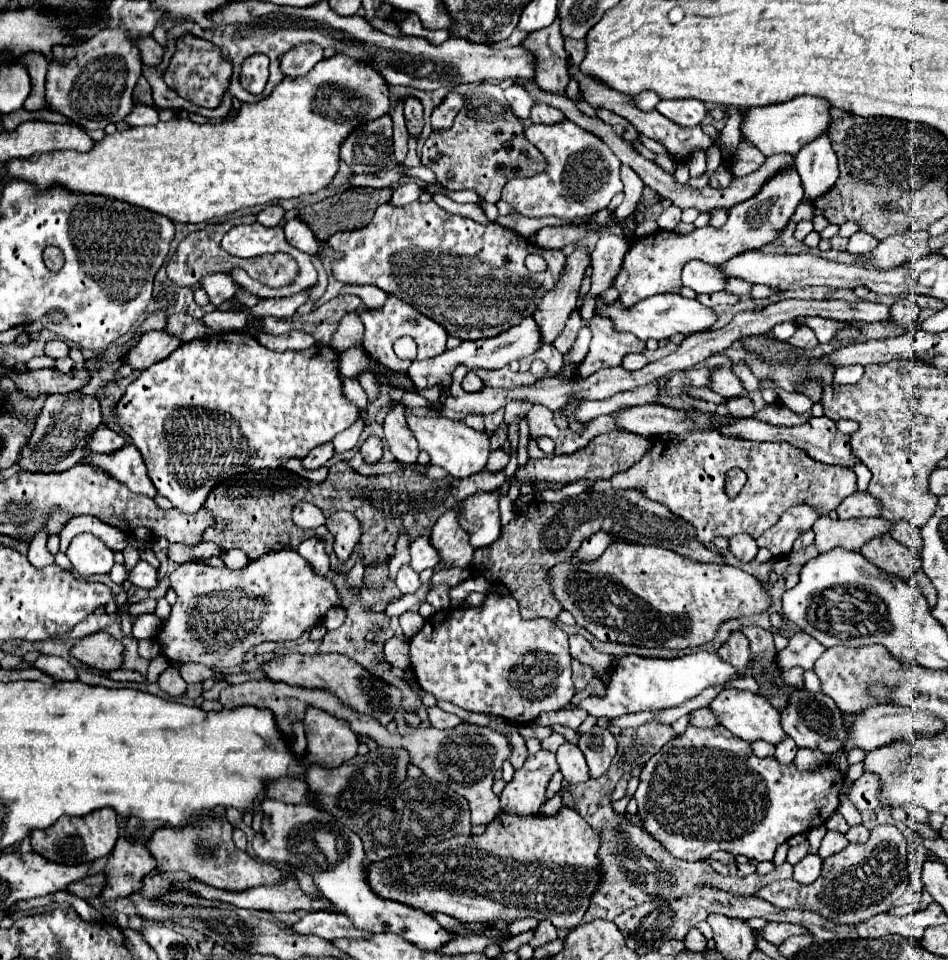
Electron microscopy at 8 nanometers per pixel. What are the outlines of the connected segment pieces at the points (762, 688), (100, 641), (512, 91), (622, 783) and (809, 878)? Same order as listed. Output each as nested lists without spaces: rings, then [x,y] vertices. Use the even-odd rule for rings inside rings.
[[[745,627],[743,635],[749,639],[751,675],[759,685],[757,695],[765,697],[771,705],[775,705],[777,711],[783,711],[797,687],[791,687],[781,679],[781,669],[777,669],[777,661],[773,661],[777,653],[771,631],[765,631],[761,627]]]
[[[105,631],[83,637],[71,651],[81,663],[101,671],[115,671],[123,665],[123,643]]]
[[[511,85],[505,89],[505,97],[511,103],[515,115],[523,121],[529,119],[529,109],[533,107],[533,97],[529,97],[529,93],[523,89],[523,85]]]
[[[625,773],[621,777],[618,784],[614,788],[612,794],[610,795],[610,799],[611,799],[612,802],[615,802],[615,801],[624,797],[625,791],[626,791],[626,788],[627,788],[627,784],[628,784],[630,779],[631,779],[630,773]]]
[[[805,855],[795,865],[795,881],[799,883],[813,883],[821,873],[821,857],[819,855]]]

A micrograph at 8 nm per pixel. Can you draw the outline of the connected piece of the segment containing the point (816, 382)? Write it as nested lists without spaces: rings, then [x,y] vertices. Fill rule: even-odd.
[[[811,379],[809,383],[803,383],[803,385],[797,385],[797,391],[807,395],[813,403],[819,403],[822,397],[823,387],[821,387],[821,379]]]

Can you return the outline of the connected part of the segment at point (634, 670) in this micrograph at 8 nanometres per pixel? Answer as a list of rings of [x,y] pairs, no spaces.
[[[697,651],[679,659],[643,659],[637,655],[627,655],[623,659],[617,659],[615,671],[611,673],[611,681],[607,683],[607,695],[603,699],[581,699],[577,707],[585,709],[593,717],[607,719],[639,711],[657,711],[675,707],[711,685],[727,683],[731,677],[735,677],[735,669],[731,665],[725,665],[725,661],[721,661],[717,653]]]

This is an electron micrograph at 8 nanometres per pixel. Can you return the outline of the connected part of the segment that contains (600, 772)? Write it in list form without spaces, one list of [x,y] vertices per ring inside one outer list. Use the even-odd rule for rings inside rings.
[[[593,727],[589,733],[579,737],[577,747],[583,751],[593,779],[603,777],[617,753],[617,741],[605,727]]]

